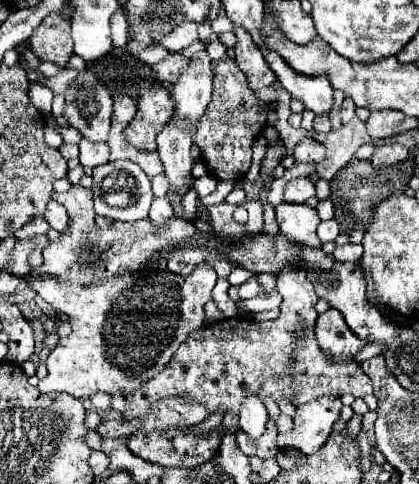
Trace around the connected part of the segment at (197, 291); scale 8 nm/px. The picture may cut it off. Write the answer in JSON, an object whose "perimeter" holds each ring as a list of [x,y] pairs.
{"perimeter":[[[36,248],[30,256],[30,274],[26,276],[28,286],[42,296],[50,306],[60,312],[66,312],[72,332],[66,338],[60,338],[58,346],[50,352],[46,366],[48,376],[38,382],[40,392],[66,392],[74,398],[88,398],[94,392],[106,394],[130,394],[140,388],[146,380],[154,378],[174,356],[178,346],[186,336],[204,326],[204,304],[212,296],[216,284],[216,272],[206,262],[198,264],[190,276],[178,276],[170,272],[124,272],[120,276],[106,278],[98,284],[80,286],[80,284],[60,284],[58,278],[36,272],[42,266],[42,248]]]}

